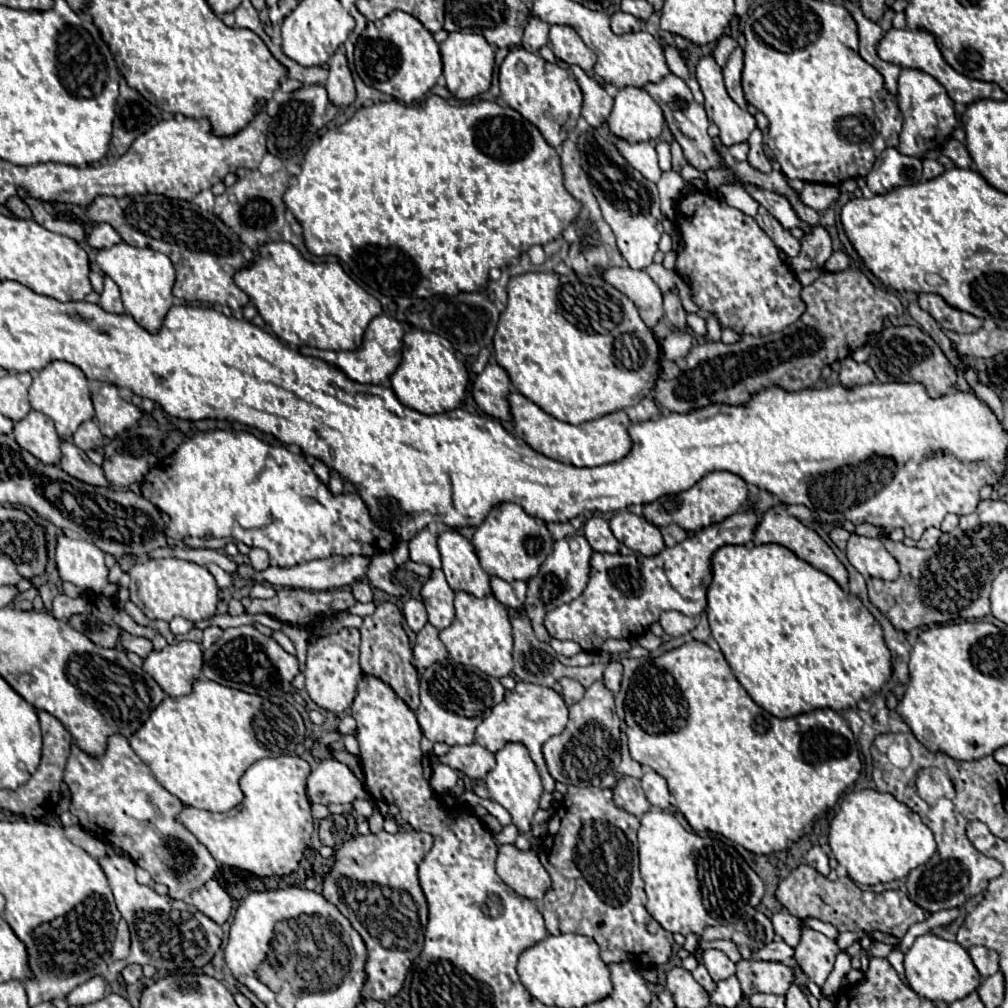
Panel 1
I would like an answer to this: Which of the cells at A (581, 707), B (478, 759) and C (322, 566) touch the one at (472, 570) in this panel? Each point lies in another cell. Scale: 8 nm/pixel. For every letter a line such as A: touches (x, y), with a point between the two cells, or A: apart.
A: apart
B: apart
C: apart

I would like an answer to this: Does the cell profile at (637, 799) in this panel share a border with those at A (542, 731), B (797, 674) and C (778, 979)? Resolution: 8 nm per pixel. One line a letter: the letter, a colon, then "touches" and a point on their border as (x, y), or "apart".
A: apart
B: apart
C: apart

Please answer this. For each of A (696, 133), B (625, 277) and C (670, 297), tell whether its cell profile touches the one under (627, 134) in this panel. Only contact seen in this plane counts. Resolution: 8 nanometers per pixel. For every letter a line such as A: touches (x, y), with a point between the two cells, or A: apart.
A: touches (656, 102)
B: apart
C: apart

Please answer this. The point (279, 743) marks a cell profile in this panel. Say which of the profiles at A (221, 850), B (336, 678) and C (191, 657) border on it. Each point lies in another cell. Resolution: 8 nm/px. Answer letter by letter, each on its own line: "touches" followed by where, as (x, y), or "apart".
A: touches (239, 785)
B: apart
C: touches (188, 693)

